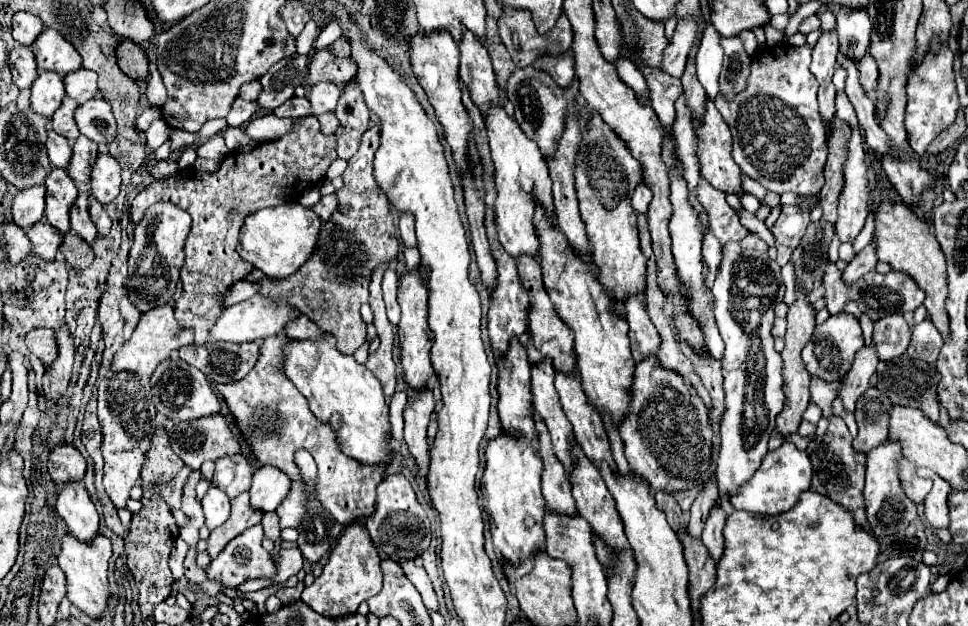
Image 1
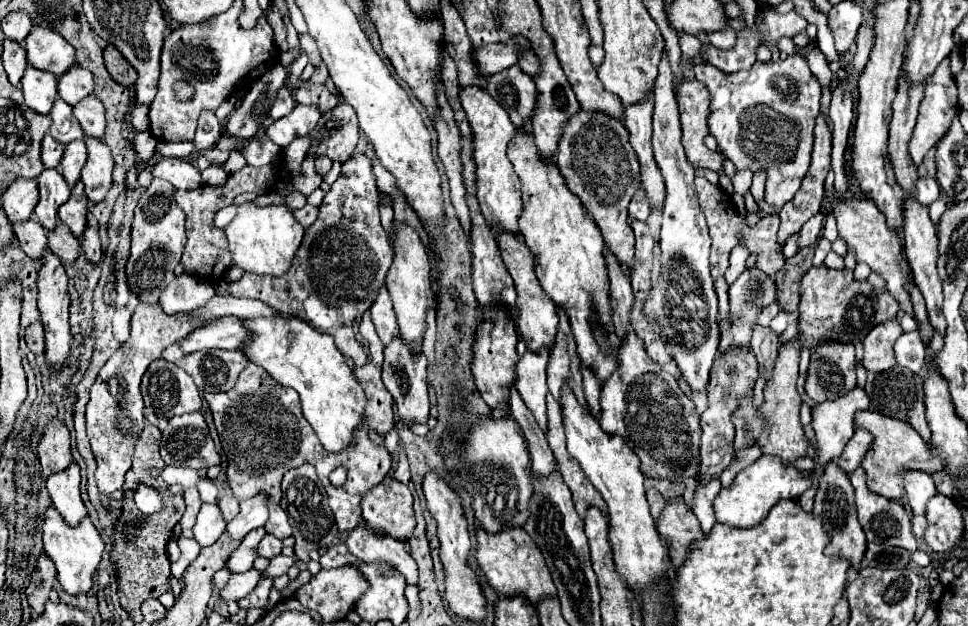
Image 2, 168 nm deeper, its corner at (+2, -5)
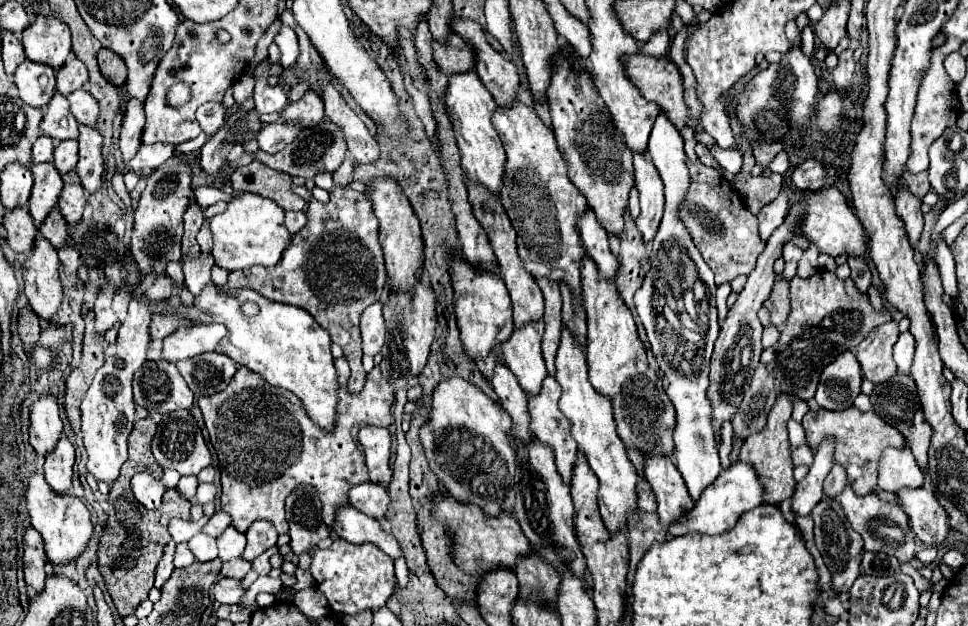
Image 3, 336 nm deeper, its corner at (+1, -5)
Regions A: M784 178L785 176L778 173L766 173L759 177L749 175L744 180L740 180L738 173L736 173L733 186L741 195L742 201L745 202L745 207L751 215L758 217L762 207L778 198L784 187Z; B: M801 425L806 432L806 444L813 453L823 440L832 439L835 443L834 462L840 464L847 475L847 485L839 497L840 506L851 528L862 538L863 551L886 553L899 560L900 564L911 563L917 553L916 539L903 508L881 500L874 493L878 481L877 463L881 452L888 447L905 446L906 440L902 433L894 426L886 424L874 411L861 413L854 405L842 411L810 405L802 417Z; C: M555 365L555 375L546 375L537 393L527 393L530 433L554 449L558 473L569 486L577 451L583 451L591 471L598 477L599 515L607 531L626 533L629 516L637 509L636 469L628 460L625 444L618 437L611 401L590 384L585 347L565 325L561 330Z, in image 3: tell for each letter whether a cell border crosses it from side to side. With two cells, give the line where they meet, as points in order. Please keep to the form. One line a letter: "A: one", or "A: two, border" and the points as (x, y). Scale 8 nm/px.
A: one
B: two, border (847, 485), (857, 495), (873, 493)
C: two, border (555, 375), (554, 377), (561, 388), (558, 407), (570, 422), (570, 435), (578, 449)

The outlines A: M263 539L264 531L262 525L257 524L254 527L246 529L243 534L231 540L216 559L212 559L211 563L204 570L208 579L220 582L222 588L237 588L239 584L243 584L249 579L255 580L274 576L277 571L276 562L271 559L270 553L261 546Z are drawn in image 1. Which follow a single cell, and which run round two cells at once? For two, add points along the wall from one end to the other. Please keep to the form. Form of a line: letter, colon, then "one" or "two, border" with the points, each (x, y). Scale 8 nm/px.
A: one

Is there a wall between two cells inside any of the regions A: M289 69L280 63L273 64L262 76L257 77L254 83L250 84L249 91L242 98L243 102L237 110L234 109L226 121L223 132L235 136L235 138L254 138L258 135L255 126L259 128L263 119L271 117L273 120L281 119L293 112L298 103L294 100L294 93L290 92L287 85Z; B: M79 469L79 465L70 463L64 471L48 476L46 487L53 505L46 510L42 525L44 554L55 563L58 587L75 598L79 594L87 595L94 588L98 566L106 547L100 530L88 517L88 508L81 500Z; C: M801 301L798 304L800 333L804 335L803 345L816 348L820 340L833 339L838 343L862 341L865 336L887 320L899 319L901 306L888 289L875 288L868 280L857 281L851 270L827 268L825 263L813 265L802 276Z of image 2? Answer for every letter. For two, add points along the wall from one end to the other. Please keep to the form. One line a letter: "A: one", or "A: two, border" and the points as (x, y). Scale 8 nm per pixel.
A: two, border (286, 83), (276, 94), (268, 111), (269, 116)
B: two, border (53, 505), (61, 517), (71, 526), (88, 517)
C: one

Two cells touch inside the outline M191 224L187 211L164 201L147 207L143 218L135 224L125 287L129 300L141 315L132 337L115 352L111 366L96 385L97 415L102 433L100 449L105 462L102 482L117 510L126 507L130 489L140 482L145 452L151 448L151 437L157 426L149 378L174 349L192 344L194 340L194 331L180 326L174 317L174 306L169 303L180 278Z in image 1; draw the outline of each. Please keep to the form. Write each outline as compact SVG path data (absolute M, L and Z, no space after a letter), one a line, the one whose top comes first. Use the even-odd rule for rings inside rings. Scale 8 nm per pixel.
M164 201L147 207L143 218L135 224L125 287L129 300L139 312L150 311L151 308L166 305L172 300L184 263L184 246L191 224L191 216L187 211Z
M170 303L141 312L132 337L115 352L106 374L97 380L97 415L102 433L100 449L105 462L102 482L117 510L126 507L130 489L140 482L145 452L151 448L151 437L157 426L149 378L174 349L192 344L193 340L194 331L180 326Z

